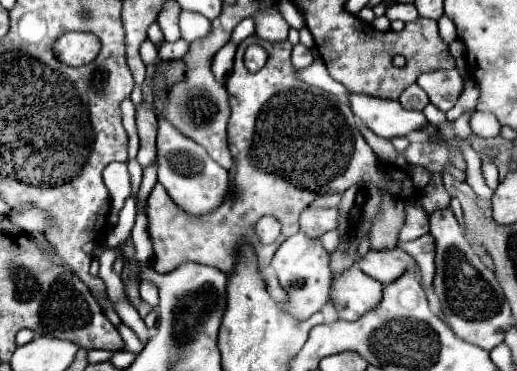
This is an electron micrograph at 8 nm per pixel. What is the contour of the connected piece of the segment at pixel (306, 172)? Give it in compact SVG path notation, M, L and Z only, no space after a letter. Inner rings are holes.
M257 35L247 37L235 53L233 71L227 77L227 93L231 101L231 119L227 125L229 151L235 161L233 175L233 201L225 201L217 211L207 217L191 217L183 213L167 195L161 183L155 183L147 205L147 233L153 243L151 267L157 273L169 273L185 261L203 263L221 271L231 271L235 263L235 249L243 243L243 237L255 247L261 269L271 263L275 249L291 235L299 231L299 213L311 205L319 195L343 193L359 181L373 181L379 189L397 197L411 197L415 189L407 175L401 183L389 179L385 171L379 171L379 161L373 149L363 139L355 125L353 111L341 103L335 95L311 87L297 79L297 69L291 65L291 43L269 43ZM257 43L267 49L267 65L251 73L243 65L245 47ZM263 215L275 215L283 229L275 243L263 245L257 241L255 223Z

